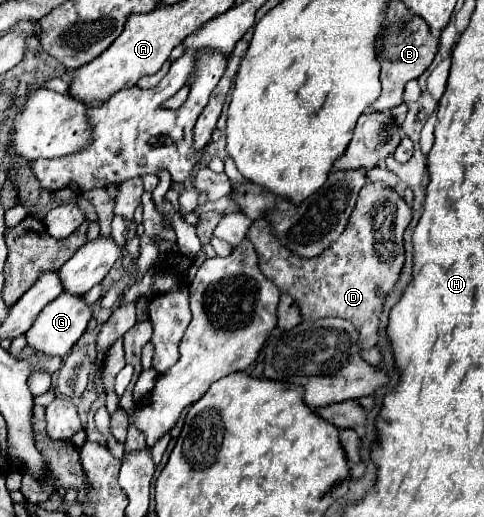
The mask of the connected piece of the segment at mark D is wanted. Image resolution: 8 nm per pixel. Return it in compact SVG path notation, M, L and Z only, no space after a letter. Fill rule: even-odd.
M365 183L343 235L315 259L299 259L299 255L291 255L291 251L275 239L267 219L257 219L247 237L255 245L263 275L271 279L281 293L291 295L299 303L305 321L343 317L359 329L361 347L371 349L379 341L377 329L385 297L399 281L405 263L403 233L409 221L411 209L397 191L385 183Z

